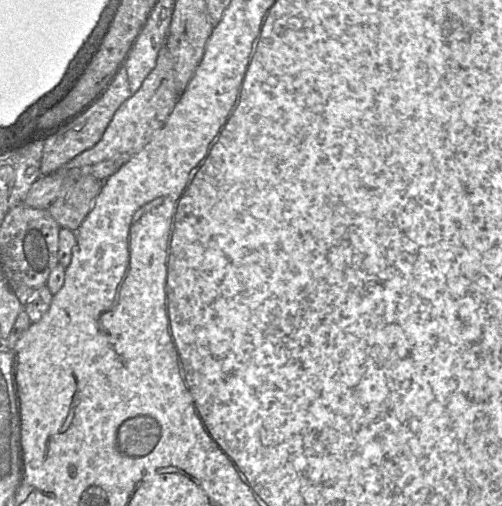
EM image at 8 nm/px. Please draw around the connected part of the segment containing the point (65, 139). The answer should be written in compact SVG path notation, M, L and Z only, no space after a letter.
M125 67L119 73L104 97L91 110L45 141L40 168L41 175L44 176L56 172L76 156L94 147L101 140L117 110L133 94L134 93L131 93L128 74Z

